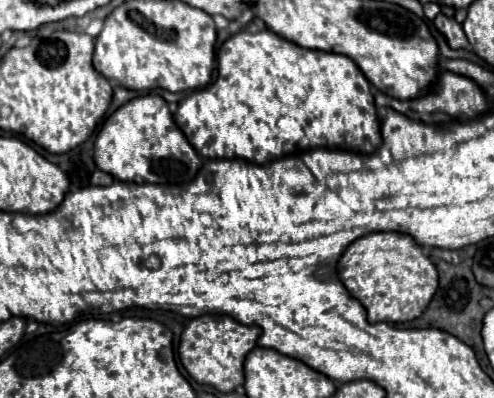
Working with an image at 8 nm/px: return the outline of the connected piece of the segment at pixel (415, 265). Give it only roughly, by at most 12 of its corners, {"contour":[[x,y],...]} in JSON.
{"contour":[[400,232],[354,240],[338,278],[368,322],[418,318],[436,266]]}

